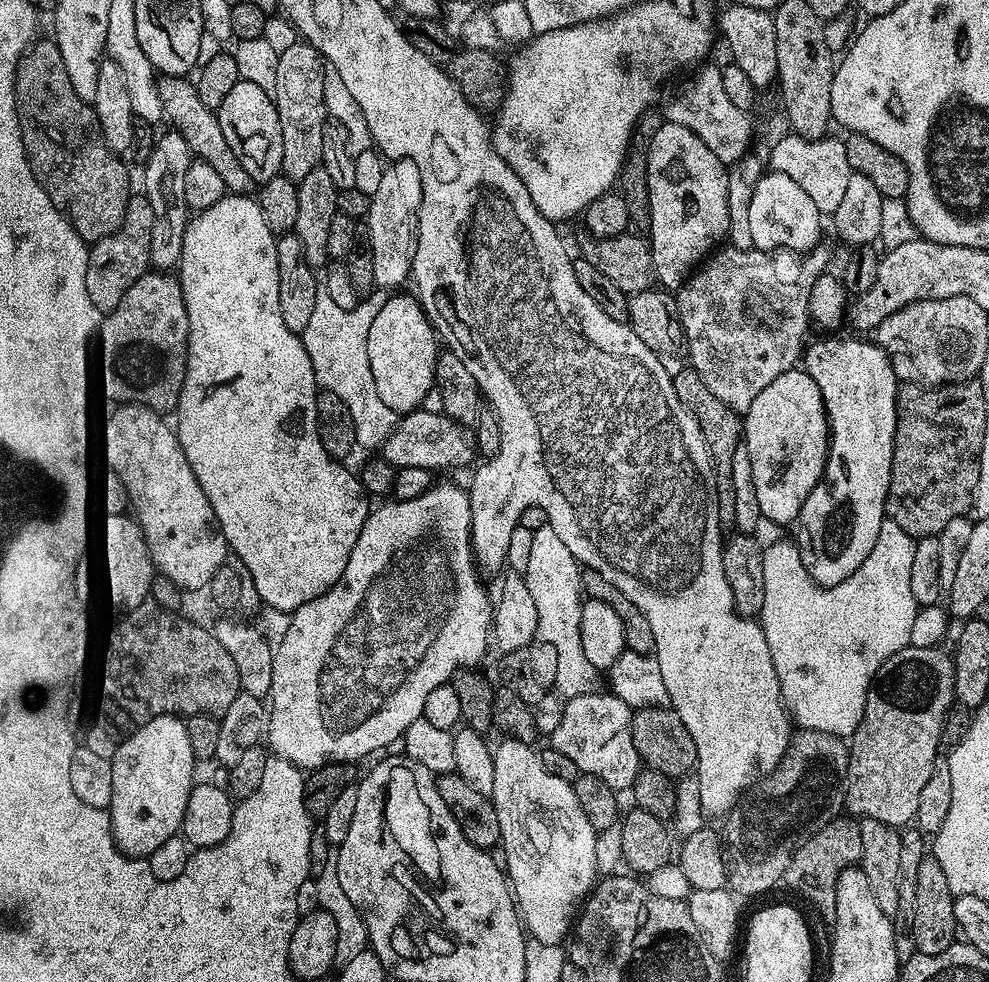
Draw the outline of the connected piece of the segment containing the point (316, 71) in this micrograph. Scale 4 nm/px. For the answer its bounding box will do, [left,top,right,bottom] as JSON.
[274,42,329,181]

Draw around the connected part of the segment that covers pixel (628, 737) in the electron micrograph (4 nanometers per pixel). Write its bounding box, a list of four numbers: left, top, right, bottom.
[550,691,642,790]

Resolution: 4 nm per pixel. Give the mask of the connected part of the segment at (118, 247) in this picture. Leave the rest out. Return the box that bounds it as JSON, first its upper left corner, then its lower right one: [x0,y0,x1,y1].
[86,194,154,314]

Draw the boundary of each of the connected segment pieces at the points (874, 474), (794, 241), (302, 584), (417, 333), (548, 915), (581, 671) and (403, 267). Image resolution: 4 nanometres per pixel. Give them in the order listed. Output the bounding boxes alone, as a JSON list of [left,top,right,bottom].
[[794,338,898,588],[750,170,822,254],[174,194,370,614],[368,294,438,414],[490,738,598,944],[522,523,597,677],[366,160,422,290]]

